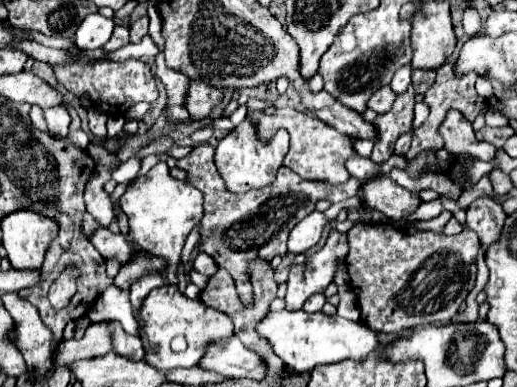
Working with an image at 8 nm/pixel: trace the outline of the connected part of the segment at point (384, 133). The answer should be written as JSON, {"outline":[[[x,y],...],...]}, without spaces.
{"outline":[[[409,87],[403,95],[399,95],[393,103],[389,113],[377,115],[373,119],[373,127],[377,131],[375,147],[371,153],[371,161],[383,165],[393,155],[393,145],[401,133],[411,131],[413,123],[413,105],[415,105],[415,91]]]}

